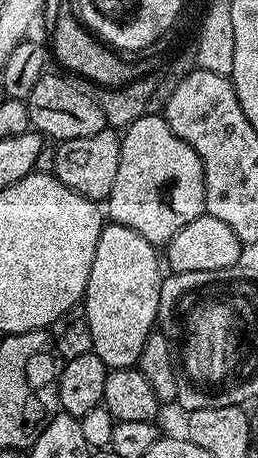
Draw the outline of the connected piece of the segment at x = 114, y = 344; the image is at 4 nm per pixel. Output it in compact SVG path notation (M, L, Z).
M116 223L106 224L83 298L83 316L90 327L92 352L103 359L106 369L132 369L139 355L143 355L143 343L147 343L158 324L161 265L163 269L158 246L143 239L139 231Z

